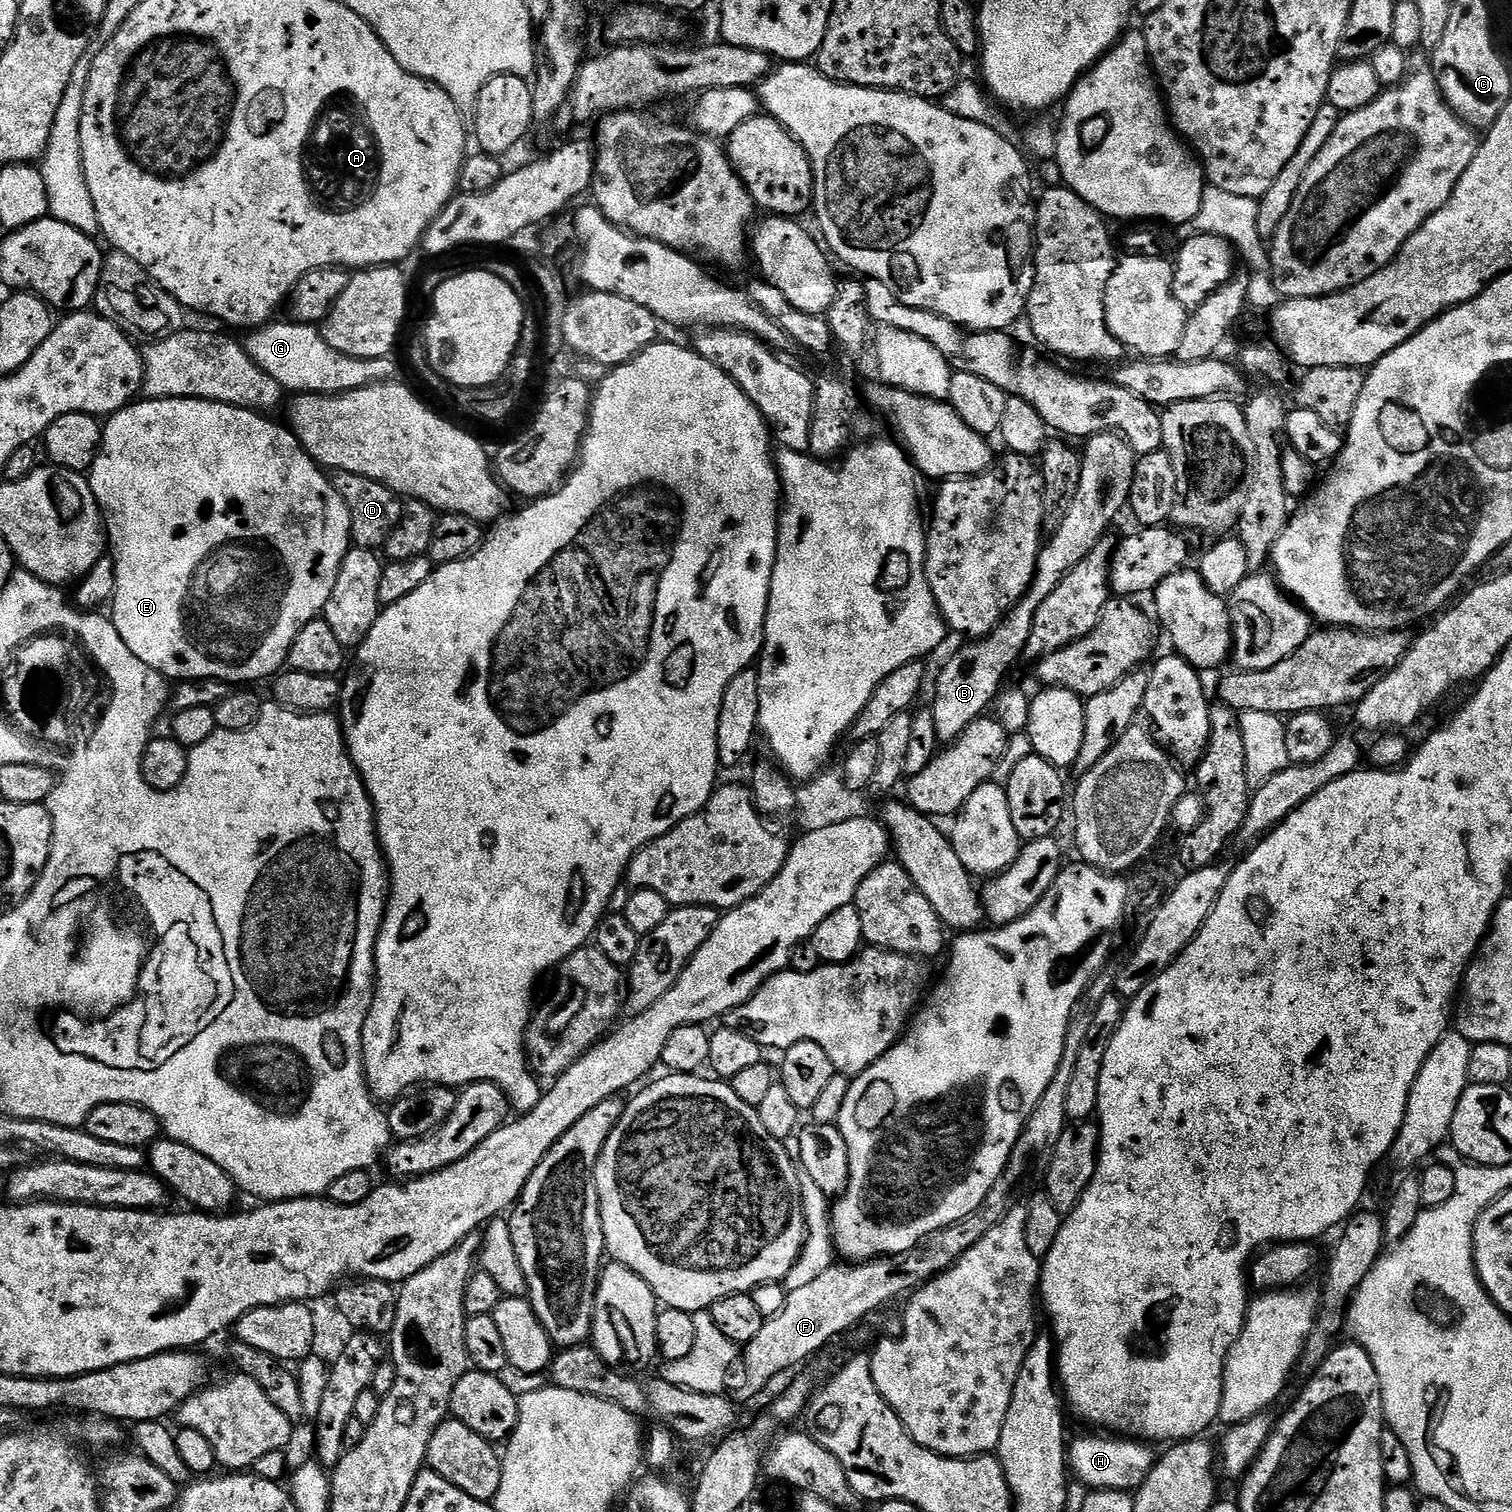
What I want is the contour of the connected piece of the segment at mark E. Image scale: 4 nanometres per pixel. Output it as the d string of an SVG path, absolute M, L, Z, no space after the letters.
M147 398L137 399L129 403L128 407L120 412L114 412L107 417L102 428L102 439L100 441L100 452L96 455L90 469L90 483L94 498L100 504L100 511L104 514L104 527L110 545L110 558L114 562L114 574L116 575L116 589L110 601L110 619L112 625L122 634L122 642L130 650L134 650L136 657L146 666L158 670L172 682L191 682L193 680L222 680L229 686L252 686L255 680L267 681L275 677L287 665L288 651L298 638L298 630L306 626L311 620L317 619L323 613L324 608L330 602L330 594L334 594L334 582L338 582L338 570L342 570L342 562L346 558L349 548L353 547L352 527L350 526L350 510L346 510L346 502L334 490L331 479L326 475L325 469L313 460L311 454L298 442L298 438L292 433L291 428L283 423L275 424L268 420L267 415L250 408L236 408L233 404L219 404L213 400L150 400Z

